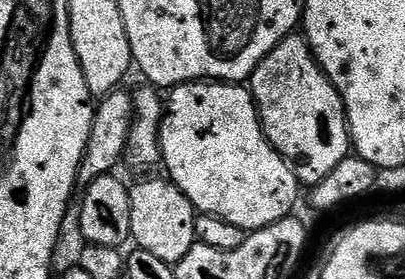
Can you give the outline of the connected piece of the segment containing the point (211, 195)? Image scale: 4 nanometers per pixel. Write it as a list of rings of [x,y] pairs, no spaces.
[[[189,81],[185,85],[174,85],[168,90],[167,100],[164,102],[164,113],[161,116],[161,161],[167,172],[168,180],[176,185],[183,195],[193,205],[198,214],[218,217],[227,223],[235,223],[235,227],[252,231],[262,229],[276,221],[282,221],[284,217],[290,216],[294,212],[293,204],[297,201],[297,189],[299,182],[293,173],[293,168],[289,166],[285,158],[280,157],[275,151],[275,147],[265,137],[265,132],[261,126],[261,116],[257,113],[257,104],[253,102],[252,92],[244,84],[231,81]]]

